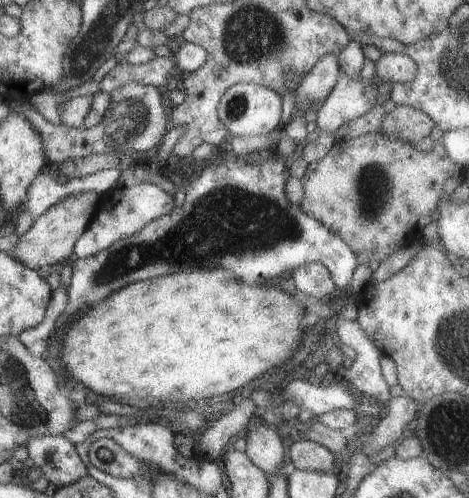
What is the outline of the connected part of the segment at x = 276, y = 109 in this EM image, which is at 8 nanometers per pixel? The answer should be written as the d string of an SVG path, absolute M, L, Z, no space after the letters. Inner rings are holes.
M235 83L221 95L217 105L217 118L229 136L257 136L279 128L282 98L271 88L251 83Z

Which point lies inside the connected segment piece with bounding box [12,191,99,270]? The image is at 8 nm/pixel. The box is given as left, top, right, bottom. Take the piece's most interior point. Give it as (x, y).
(50, 238)

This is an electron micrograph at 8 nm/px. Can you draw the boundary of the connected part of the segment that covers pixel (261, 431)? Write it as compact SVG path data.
M267 423L250 424L244 435L247 458L271 479L271 474L283 464L281 433Z

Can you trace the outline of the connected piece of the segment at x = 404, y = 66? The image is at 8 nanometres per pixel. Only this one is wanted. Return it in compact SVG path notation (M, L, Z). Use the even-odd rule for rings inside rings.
M381 52L379 58L373 63L376 81L389 80L391 84L399 86L404 82L411 82L415 76L415 62L406 54Z

